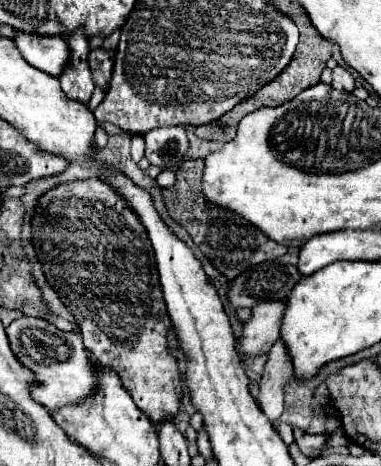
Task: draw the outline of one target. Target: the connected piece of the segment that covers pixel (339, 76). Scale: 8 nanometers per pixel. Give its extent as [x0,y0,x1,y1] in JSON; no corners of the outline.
[332,67,354,91]

